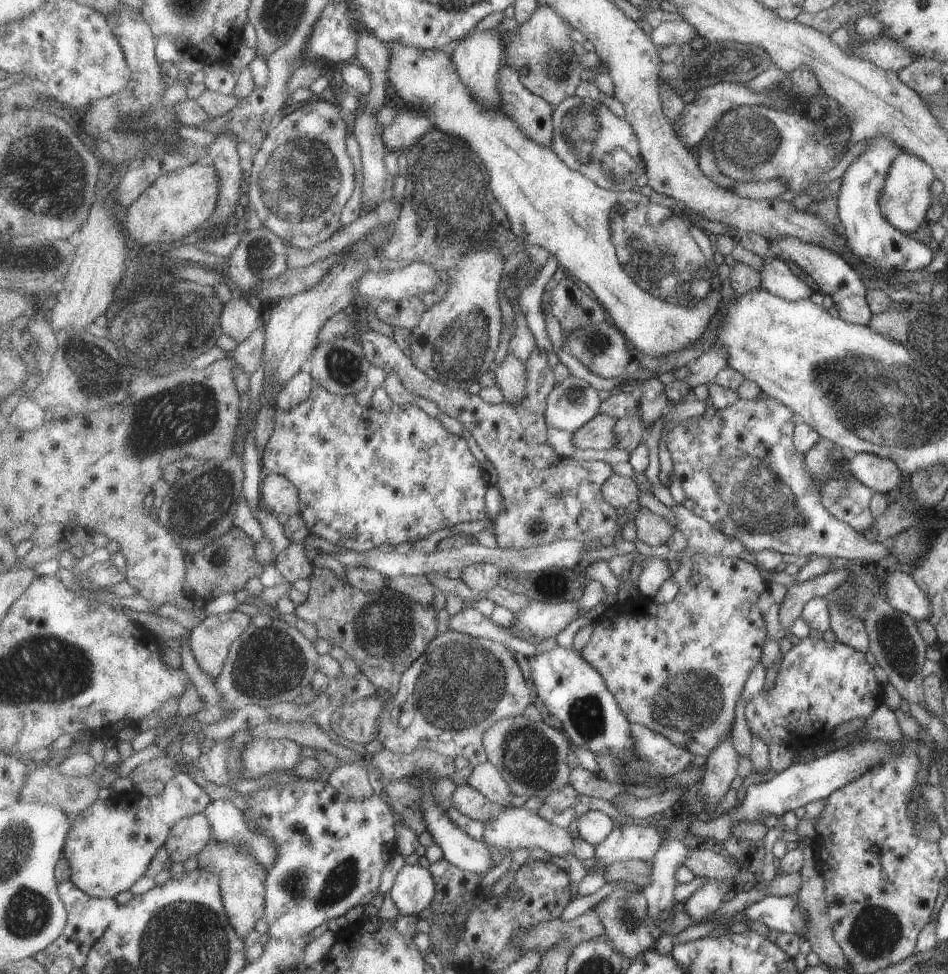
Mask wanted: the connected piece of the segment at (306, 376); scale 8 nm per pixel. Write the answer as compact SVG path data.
M300 372L282 388L277 396L276 408L291 411L310 400L317 383L312 373Z

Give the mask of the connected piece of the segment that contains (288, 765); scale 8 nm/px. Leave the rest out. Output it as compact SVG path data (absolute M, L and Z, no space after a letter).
M254 739L243 754L243 778L260 779L279 770L293 772L294 766L302 762L302 747L295 740Z

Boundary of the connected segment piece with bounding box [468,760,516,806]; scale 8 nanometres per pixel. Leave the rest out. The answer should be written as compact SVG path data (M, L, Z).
M490 760L474 768L468 784L490 797L490 800L504 806L511 804L511 799L516 795L512 785L503 777L502 771Z

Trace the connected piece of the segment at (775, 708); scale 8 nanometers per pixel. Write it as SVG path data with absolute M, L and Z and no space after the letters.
M803 637L800 642L796 645L792 645L792 648L788 652L782 654L782 662L780 662L779 673L776 676L776 681L774 687L771 690L762 689L759 693L756 693L750 700L747 701L745 707L745 719L747 726L754 737L760 737L767 745L784 743L796 751L805 752L809 748L815 748L824 741L828 741L833 737L834 729L840 726L843 722L848 722L849 720L854 720L854 718L864 718L870 717L872 713L875 712L876 706L878 706L878 694L876 694L876 688L878 688L878 682L876 682L876 677L874 676L874 670L872 666L866 662L864 658L864 653L859 650L854 650L854 648L845 645L843 642L838 640L835 641L825 641L824 639Z

